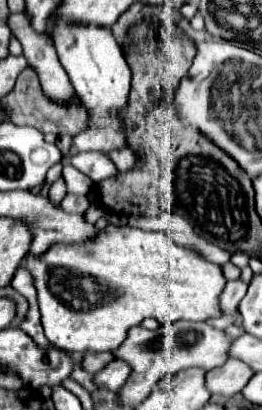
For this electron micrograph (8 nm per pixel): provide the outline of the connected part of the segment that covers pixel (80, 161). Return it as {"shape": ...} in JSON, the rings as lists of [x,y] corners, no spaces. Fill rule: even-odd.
{"shape":[[[82,151],[78,155],[72,155],[70,163],[78,167],[82,173],[86,173],[94,183],[116,175],[114,163],[100,151]]]}

